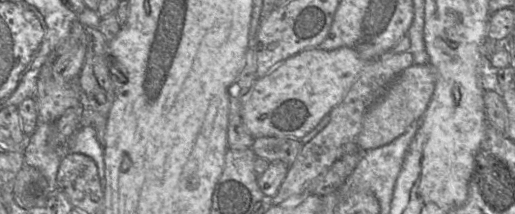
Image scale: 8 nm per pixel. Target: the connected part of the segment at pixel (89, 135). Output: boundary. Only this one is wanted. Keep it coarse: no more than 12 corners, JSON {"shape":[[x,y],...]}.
{"shape":[[91,125],[80,126],[66,143],[68,153],[90,157],[105,182],[103,147]]}

